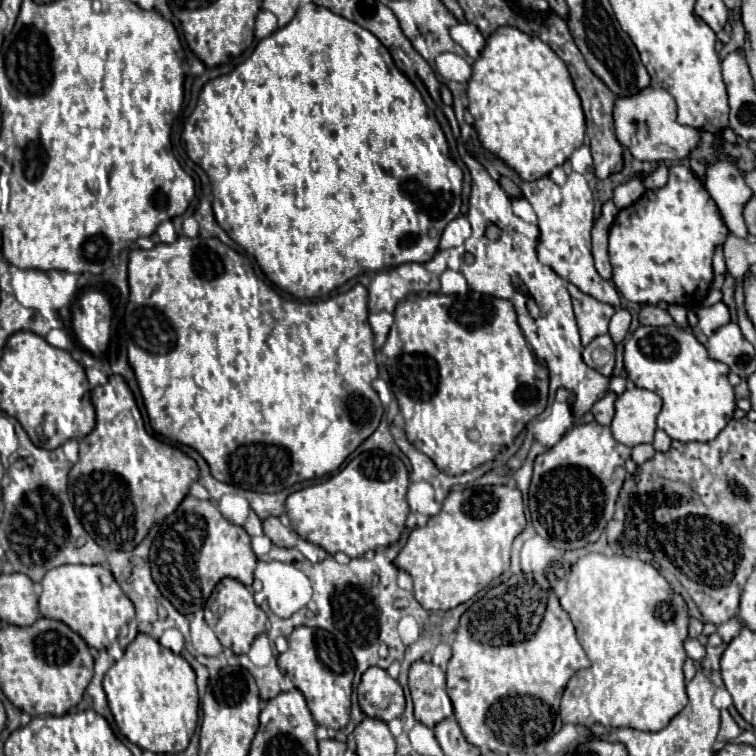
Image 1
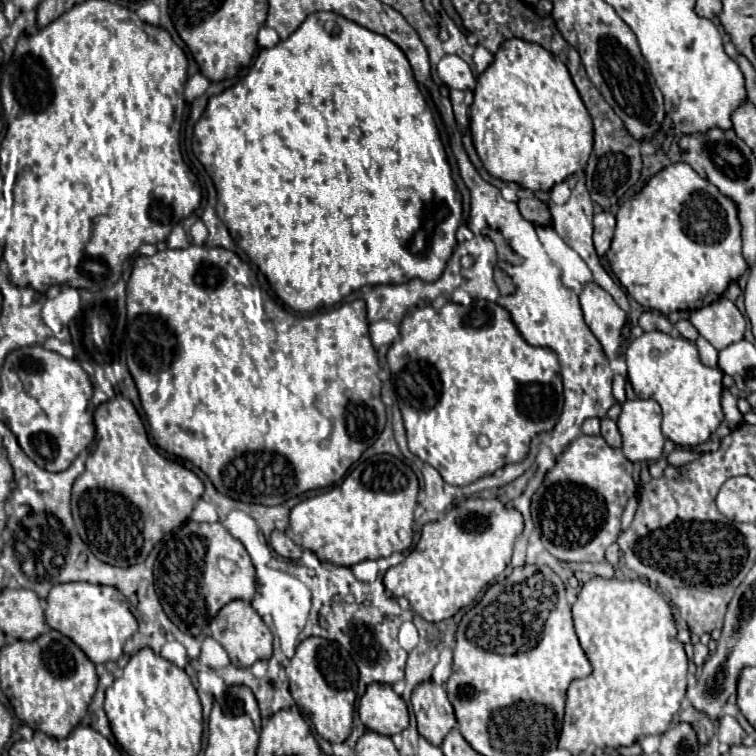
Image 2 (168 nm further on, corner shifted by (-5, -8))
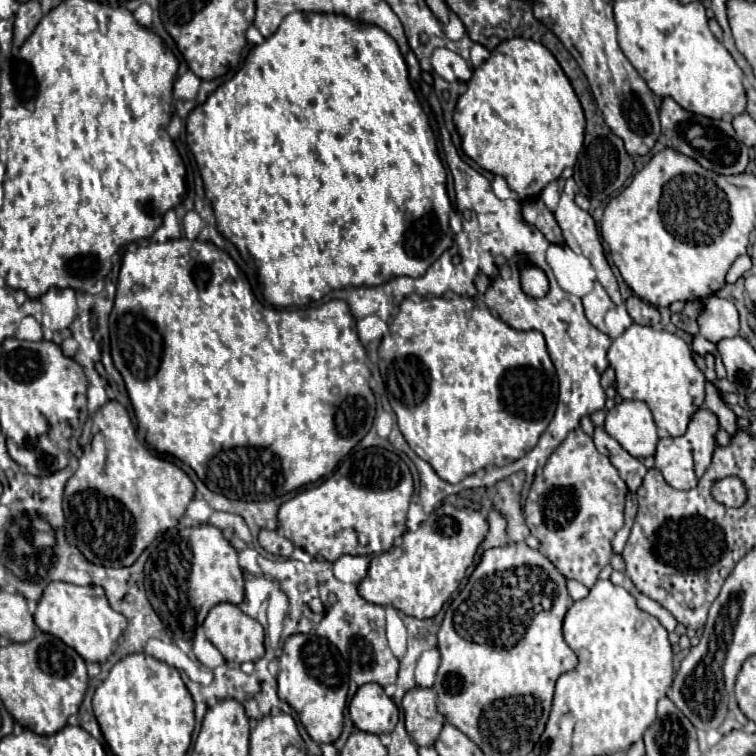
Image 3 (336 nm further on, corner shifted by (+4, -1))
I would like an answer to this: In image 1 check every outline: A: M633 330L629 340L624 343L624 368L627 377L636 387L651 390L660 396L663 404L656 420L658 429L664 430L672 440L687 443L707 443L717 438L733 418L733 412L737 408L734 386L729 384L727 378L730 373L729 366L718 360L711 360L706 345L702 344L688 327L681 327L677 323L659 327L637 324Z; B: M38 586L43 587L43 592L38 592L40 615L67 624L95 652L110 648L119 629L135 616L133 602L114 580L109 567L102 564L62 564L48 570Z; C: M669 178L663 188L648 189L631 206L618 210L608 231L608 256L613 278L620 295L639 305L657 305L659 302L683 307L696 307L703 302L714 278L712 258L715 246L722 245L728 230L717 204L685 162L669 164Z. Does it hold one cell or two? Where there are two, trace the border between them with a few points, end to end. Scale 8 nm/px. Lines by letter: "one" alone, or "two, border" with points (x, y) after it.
A: one
B: one
C: one

